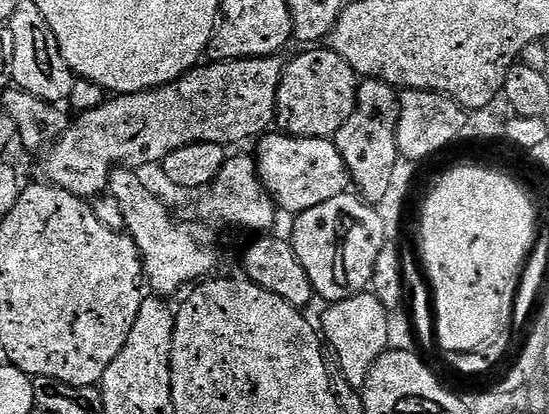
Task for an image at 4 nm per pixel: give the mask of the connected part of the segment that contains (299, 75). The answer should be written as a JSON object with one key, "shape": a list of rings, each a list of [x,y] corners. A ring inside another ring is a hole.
{"shape":[[[314,46],[309,50],[302,50],[302,53],[291,64],[287,63],[282,70],[282,81],[276,94],[277,127],[282,127],[279,129],[288,136],[320,138],[321,140],[333,138],[340,130],[340,126],[348,122],[348,118],[358,104],[359,83],[360,77],[354,71],[354,67],[328,46]]]}

